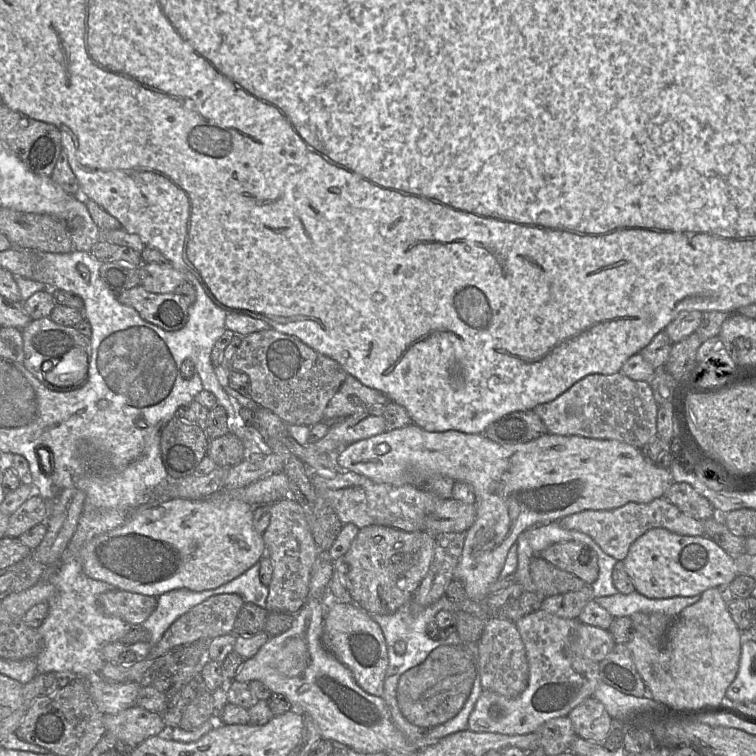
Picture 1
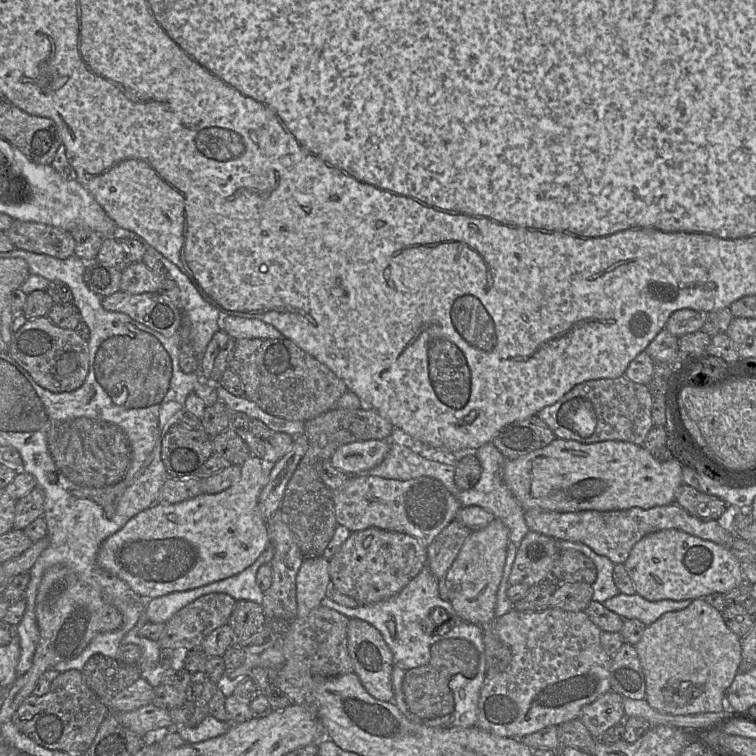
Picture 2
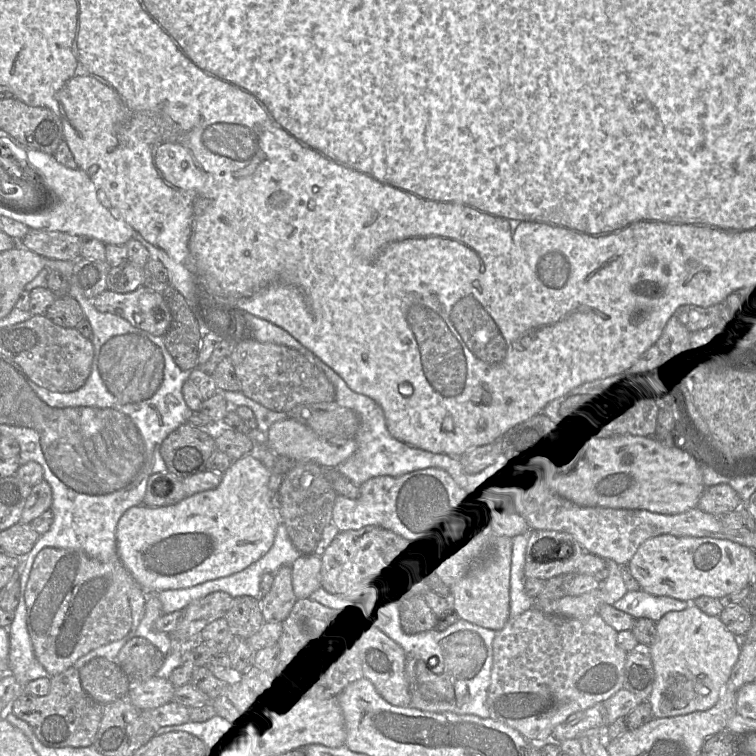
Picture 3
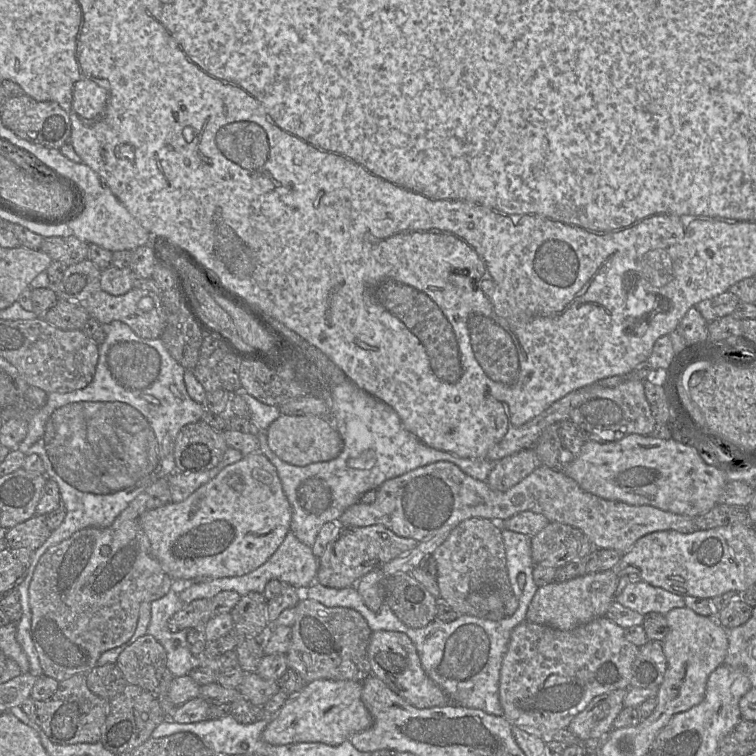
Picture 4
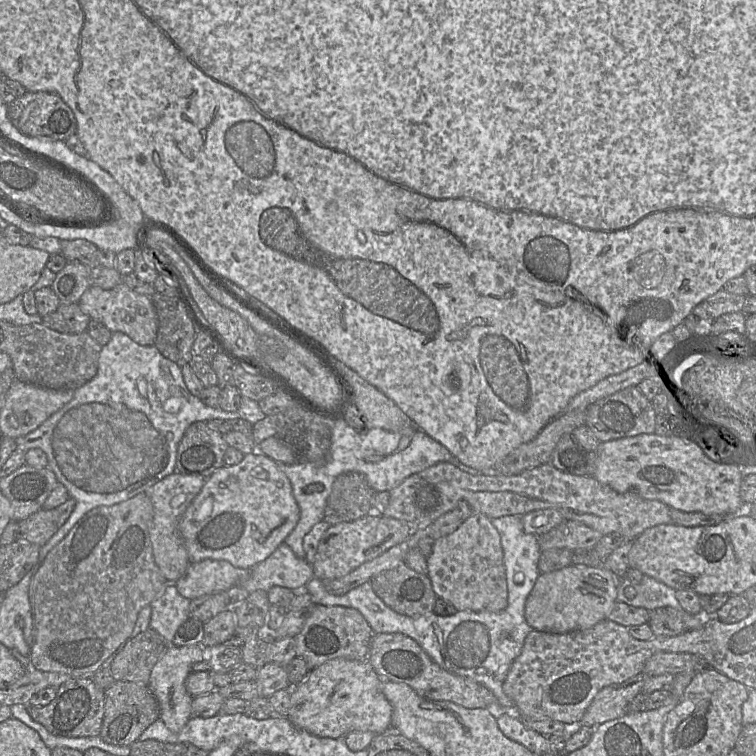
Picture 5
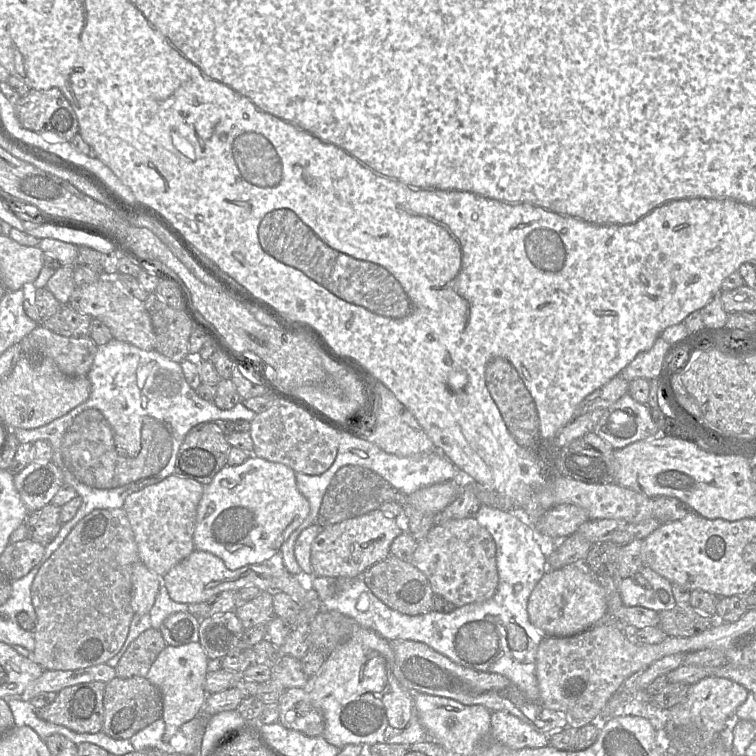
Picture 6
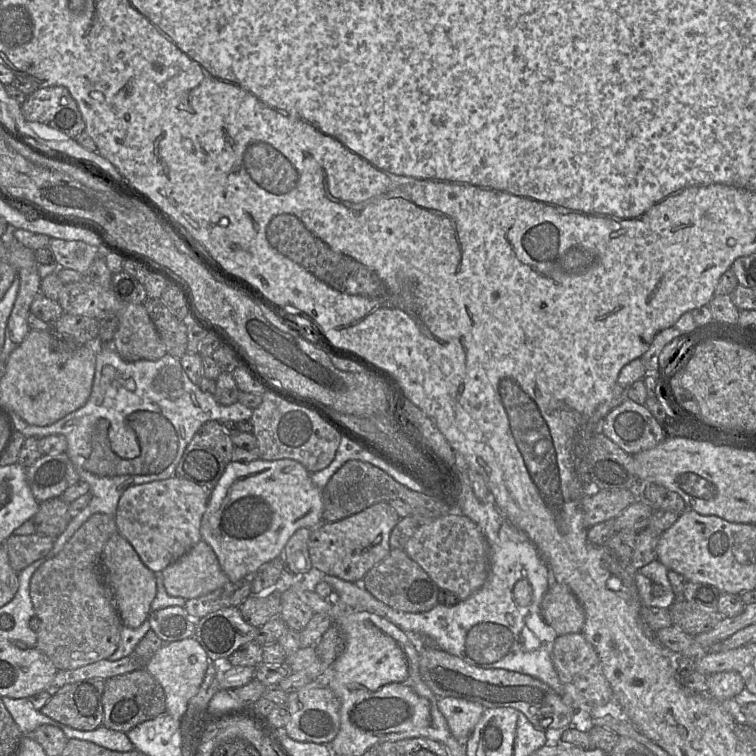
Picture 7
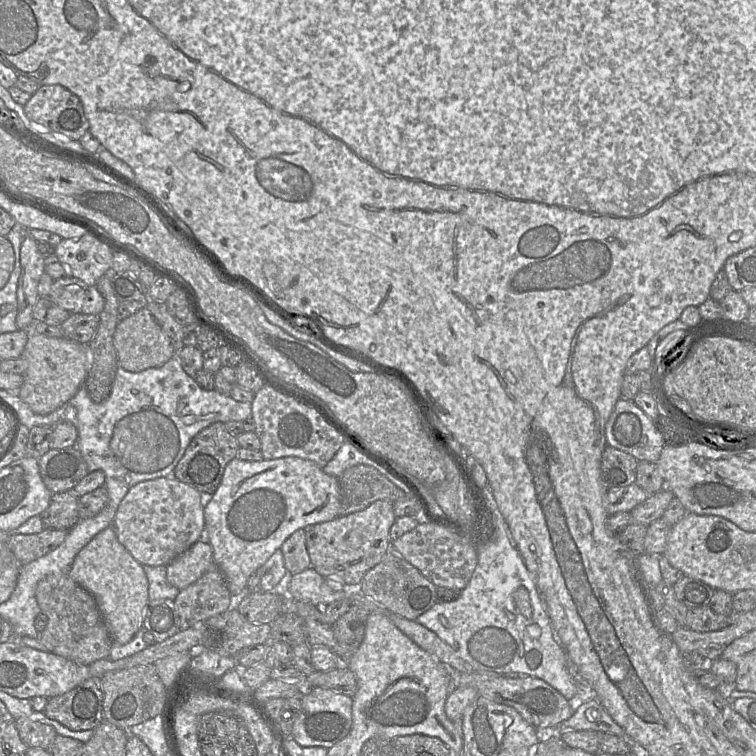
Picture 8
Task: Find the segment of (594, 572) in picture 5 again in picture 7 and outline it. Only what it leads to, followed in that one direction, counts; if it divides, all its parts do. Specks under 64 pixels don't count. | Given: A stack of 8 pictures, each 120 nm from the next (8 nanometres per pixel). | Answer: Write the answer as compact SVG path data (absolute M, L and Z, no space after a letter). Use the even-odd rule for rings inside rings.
M555 582L545 593L540 604L540 615L557 636L581 633L585 613L568 586Z

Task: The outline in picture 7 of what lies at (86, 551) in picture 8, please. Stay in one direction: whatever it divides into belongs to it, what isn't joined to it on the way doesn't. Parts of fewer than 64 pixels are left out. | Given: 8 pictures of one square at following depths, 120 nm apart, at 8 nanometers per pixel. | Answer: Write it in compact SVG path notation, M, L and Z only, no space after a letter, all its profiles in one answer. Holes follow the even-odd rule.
M115 533L105 544L100 566L106 583L112 589L116 608L124 626L140 627L151 612L151 603L156 596L156 573L140 559L132 545L119 533Z

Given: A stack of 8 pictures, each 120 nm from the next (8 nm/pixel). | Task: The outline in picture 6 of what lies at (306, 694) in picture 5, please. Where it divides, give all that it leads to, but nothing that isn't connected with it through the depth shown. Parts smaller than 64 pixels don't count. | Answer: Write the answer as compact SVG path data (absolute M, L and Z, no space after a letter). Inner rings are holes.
M358 624L352 625L349 639L337 646L325 659L316 674L309 677L303 689L325 719L324 739L338 747L348 744L411 744L430 740L421 725L414 704L413 693L404 688L395 676L395 655L391 643L374 631Z

